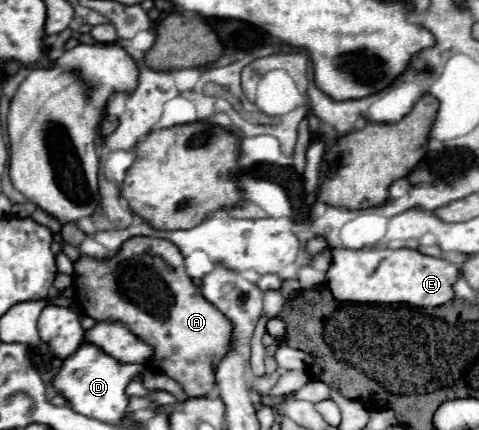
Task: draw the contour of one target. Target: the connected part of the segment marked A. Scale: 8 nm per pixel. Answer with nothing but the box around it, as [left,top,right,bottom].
[73,237,233,397]

